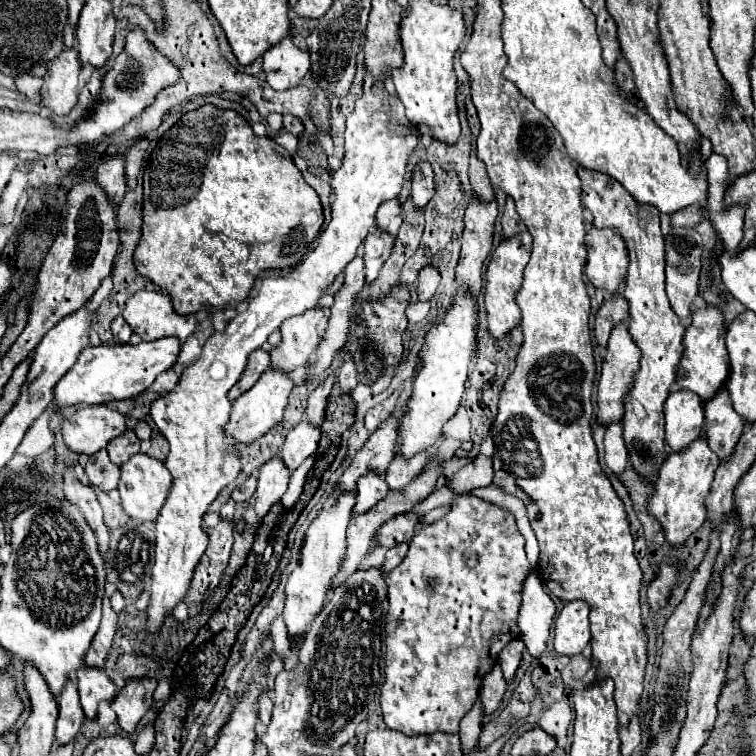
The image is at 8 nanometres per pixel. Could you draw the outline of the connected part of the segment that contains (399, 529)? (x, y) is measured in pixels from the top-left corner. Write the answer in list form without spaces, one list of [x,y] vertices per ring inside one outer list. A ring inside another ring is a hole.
[[[416,513],[396,515],[394,519],[390,519],[382,525],[380,533],[376,535],[376,541],[378,541],[378,545],[394,547],[396,543],[408,541],[416,533],[420,523],[422,523],[422,515],[416,515]]]

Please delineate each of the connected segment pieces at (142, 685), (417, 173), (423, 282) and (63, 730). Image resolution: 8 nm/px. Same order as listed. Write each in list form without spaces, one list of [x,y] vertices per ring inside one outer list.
[[[138,679],[128,681],[126,687],[114,697],[112,709],[118,715],[118,725],[124,733],[134,733],[140,719],[152,707],[152,693],[156,689],[154,679]]]
[[[420,161],[412,173],[410,197],[416,207],[424,207],[434,195],[434,173],[428,161]]]
[[[424,267],[424,269],[418,273],[418,287],[416,287],[418,299],[420,299],[420,301],[430,301],[432,295],[436,293],[438,281],[440,281],[438,271],[436,271],[434,267]]]
[[[70,683],[66,691],[62,691],[58,705],[60,705],[60,715],[56,721],[56,741],[58,745],[66,745],[76,739],[80,725],[84,723],[84,711],[80,707],[78,691],[74,683]]]

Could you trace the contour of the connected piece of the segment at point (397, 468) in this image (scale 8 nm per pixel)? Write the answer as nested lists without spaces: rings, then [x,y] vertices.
[[[428,453],[414,455],[414,459],[398,459],[398,455],[392,459],[384,481],[392,491],[404,491],[406,485],[410,485],[426,467],[428,463]]]

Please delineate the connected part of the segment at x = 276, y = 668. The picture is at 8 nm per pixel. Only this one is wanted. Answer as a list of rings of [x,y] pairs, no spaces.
[[[272,653],[272,661],[270,661],[270,671],[268,671],[268,689],[274,689],[274,677],[284,669],[284,663],[280,661],[280,657],[276,653]]]

